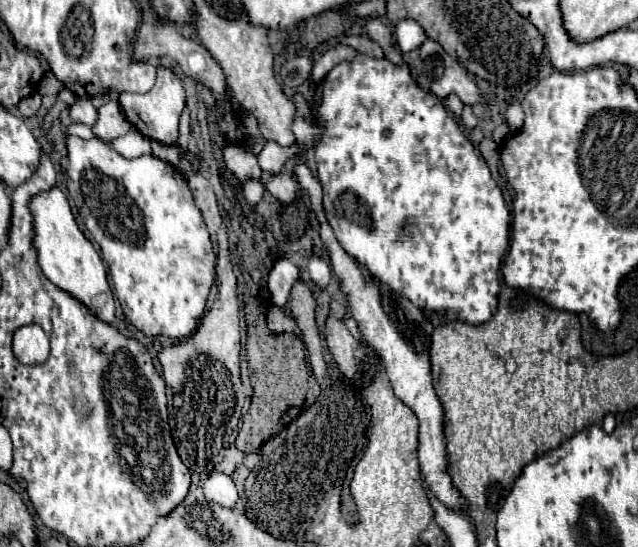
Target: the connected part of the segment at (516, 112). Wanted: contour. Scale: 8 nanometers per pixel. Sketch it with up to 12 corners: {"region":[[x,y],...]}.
{"region":[[511,102],[505,110],[505,122],[511,130],[523,126],[523,108]]}

